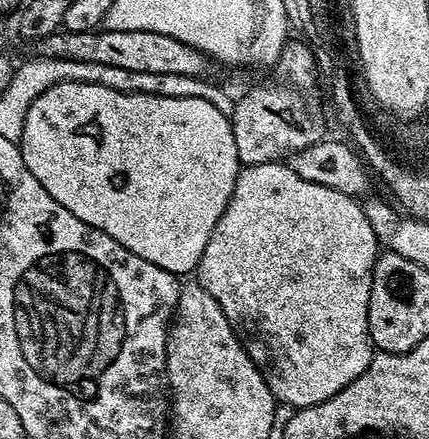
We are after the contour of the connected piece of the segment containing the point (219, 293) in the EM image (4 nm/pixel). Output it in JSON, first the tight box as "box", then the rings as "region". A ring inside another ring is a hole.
{"box":[194,162,378,409],"region":[[[287,162],[254,163],[241,166],[240,176],[236,179],[234,193],[222,213],[218,217],[218,225],[214,225],[214,233],[210,233],[210,241],[206,241],[206,249],[202,249],[200,263],[194,275],[200,284],[222,305],[222,313],[236,329],[240,344],[246,349],[248,356],[257,367],[264,372],[264,380],[275,397],[277,404],[288,406],[288,409],[299,409],[318,405],[322,401],[332,399],[334,393],[346,389],[350,381],[354,381],[368,368],[374,348],[368,337],[368,306],[370,305],[370,289],[372,288],[372,270],[376,264],[378,244],[374,237],[374,229],[370,229],[370,221],[366,217],[363,206],[353,196],[338,193],[338,189],[330,189],[326,185],[318,185],[314,181],[306,181],[294,173]]]}

